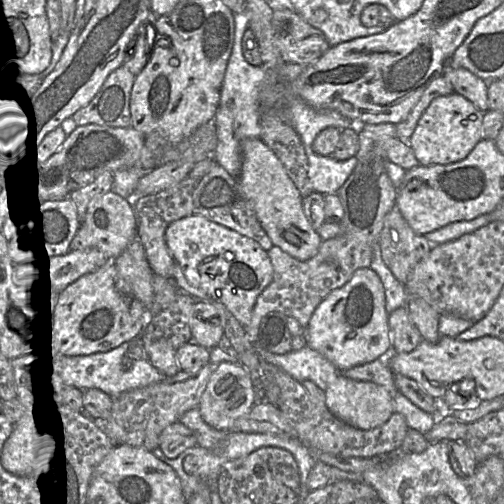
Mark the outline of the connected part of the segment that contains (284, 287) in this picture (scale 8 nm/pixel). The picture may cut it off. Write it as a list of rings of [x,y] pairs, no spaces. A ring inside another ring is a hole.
[[[394,123],[360,126],[359,149],[355,155],[357,164],[338,191],[344,209],[341,231],[336,237],[322,241],[315,256],[300,261],[276,245],[268,250],[273,279],[257,297],[251,321],[244,327],[250,338],[255,338],[262,318],[272,311],[293,317],[306,328],[317,306],[332,290],[343,286],[357,269],[370,267],[384,218],[396,205],[397,188],[387,174],[386,162],[389,161],[384,155],[384,143],[394,137],[397,137]]]

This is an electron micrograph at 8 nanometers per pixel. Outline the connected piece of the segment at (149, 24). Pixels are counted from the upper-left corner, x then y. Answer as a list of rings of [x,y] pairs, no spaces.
[[[150,15],[141,24],[136,35],[131,40],[125,51],[124,66],[137,76],[147,64],[151,54],[151,43],[149,42],[149,32],[155,33],[154,25],[156,16]]]

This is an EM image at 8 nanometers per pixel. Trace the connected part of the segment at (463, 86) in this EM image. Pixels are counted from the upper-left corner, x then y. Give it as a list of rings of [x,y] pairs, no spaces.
[[[447,62],[442,75],[451,84],[453,91],[471,101],[482,112],[489,110],[487,101],[488,83],[462,67],[453,67]]]

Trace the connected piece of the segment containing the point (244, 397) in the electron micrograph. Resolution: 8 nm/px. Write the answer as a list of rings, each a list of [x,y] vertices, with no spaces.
[[[221,362],[214,365],[198,409],[206,424],[219,431],[227,431],[235,420],[248,414],[255,403],[256,395],[250,372],[240,363]]]

